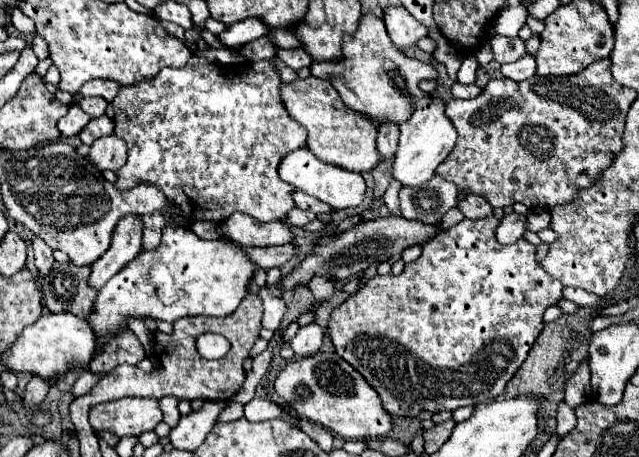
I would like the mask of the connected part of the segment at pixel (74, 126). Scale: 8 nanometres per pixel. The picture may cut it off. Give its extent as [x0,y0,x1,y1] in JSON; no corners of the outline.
[57,104,89,136]

